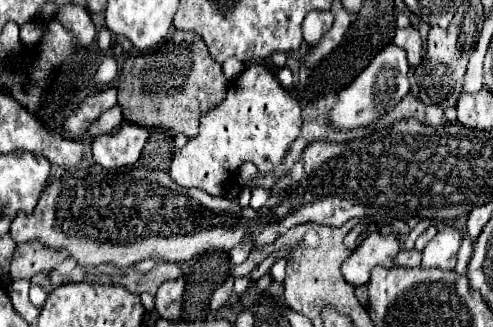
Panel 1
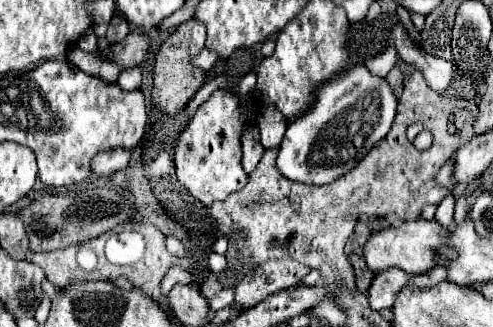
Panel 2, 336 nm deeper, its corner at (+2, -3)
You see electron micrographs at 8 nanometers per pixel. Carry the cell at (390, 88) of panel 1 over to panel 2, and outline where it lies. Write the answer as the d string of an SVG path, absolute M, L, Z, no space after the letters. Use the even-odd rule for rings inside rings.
M356 65L350 71L346 71L344 75L328 81L326 85L322 85L316 91L316 101L314 105L310 105L310 109L300 115L294 117L284 133L284 139L280 143L280 151L278 151L278 159L276 159L276 167L278 171L286 177L292 179L296 183L308 183L308 185L328 185L332 181L336 181L338 177L346 175L350 169L354 169L358 165L358 161L380 141L386 137L386 133L392 127L394 115L396 115L396 97L390 89L390 85L386 83L386 79L372 75L364 65Z

